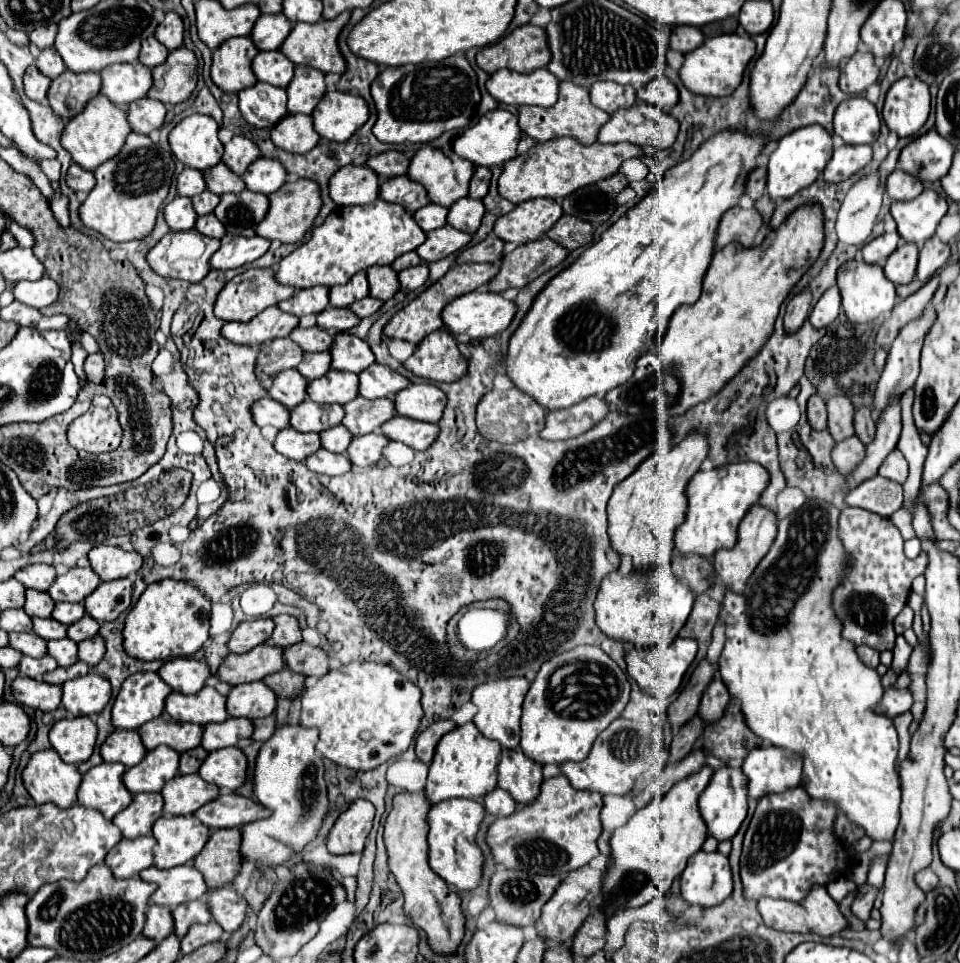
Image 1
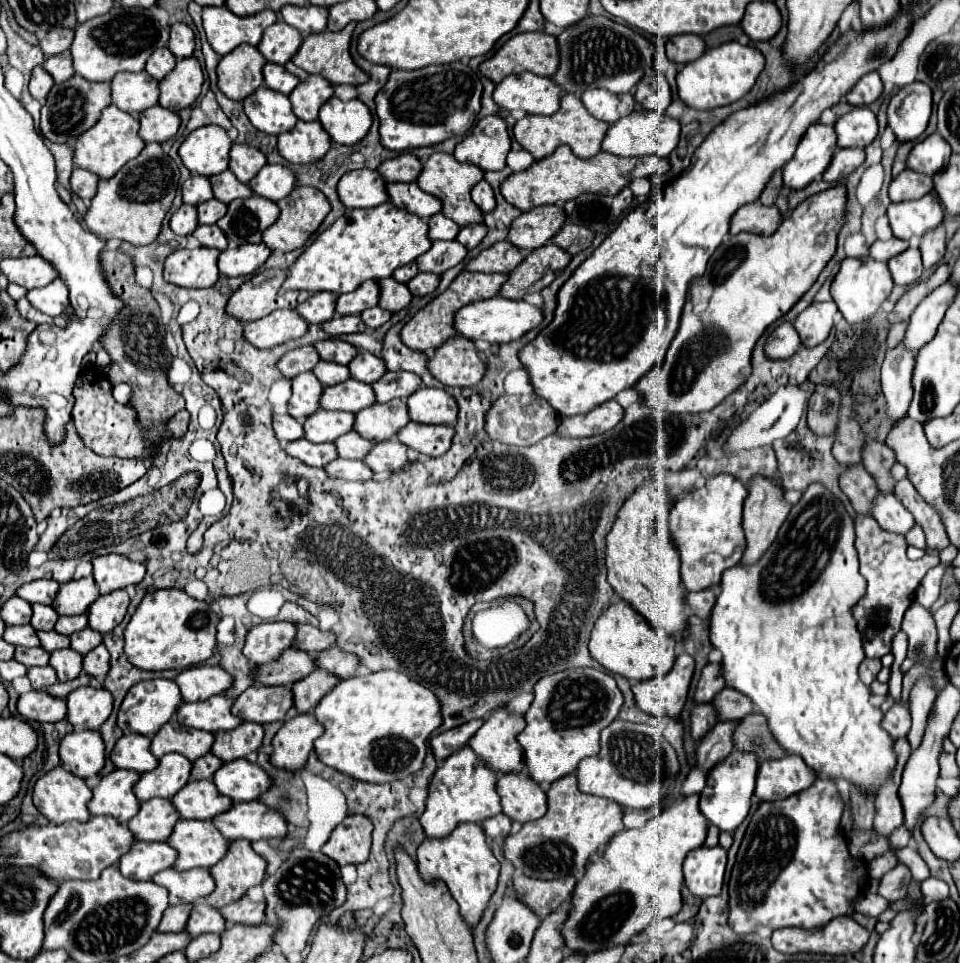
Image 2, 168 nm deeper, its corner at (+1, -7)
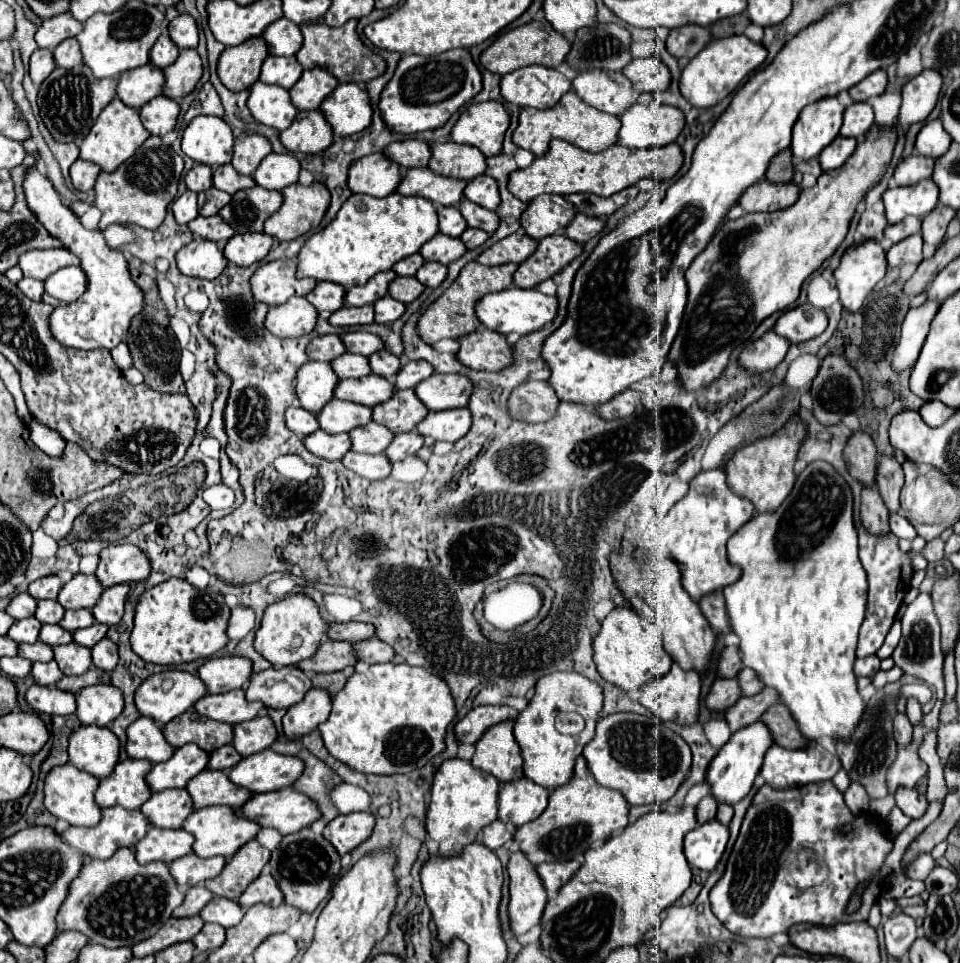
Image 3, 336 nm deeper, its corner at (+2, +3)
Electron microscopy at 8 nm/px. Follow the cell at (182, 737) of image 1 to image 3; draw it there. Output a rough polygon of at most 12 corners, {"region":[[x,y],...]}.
{"region":[[176,716],[164,728],[172,748],[188,742],[212,752],[232,740],[232,726],[198,716]]}

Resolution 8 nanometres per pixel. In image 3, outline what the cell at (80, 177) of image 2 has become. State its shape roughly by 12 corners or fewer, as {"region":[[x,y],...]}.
{"region":[[78,158],[70,168],[72,184],[90,192],[100,166]]}

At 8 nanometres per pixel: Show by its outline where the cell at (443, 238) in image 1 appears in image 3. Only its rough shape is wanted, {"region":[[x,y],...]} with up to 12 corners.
{"region":[[438,232],[420,254],[424,260],[450,264],[466,246],[460,238]]}

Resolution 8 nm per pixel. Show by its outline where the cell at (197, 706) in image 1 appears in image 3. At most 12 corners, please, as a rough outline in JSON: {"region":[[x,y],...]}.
{"region":[[240,688],[206,694],[194,704],[200,716],[232,726],[252,720],[262,704]]}

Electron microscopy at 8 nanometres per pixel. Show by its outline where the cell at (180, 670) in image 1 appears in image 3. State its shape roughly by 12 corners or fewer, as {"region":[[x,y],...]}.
{"region":[[242,656],[210,658],[198,668],[210,694],[240,688],[252,674]]}

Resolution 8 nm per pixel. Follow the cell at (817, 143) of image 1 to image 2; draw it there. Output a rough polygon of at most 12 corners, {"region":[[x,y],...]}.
{"region":[[813,124],[783,168],[799,190],[821,178],[837,150],[833,126]]}

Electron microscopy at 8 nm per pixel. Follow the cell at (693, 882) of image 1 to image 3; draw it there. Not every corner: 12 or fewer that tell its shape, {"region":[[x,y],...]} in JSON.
{"region":[[718,820],[684,838],[690,866],[712,872],[726,848],[728,828]]}

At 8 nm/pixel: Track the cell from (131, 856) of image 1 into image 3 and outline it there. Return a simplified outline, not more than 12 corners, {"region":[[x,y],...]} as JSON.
{"region":[[150,828],[134,846],[138,864],[192,852],[184,830]]}

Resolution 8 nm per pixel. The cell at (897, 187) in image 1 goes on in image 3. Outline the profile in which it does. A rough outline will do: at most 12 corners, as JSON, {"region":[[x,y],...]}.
{"region":[[904,158],[896,170],[898,186],[914,186],[932,178],[934,160]]}

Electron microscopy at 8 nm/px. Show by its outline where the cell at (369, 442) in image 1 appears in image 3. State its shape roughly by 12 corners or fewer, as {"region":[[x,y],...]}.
{"region":[[416,432],[396,434],[384,450],[390,462],[398,462],[422,448]]}

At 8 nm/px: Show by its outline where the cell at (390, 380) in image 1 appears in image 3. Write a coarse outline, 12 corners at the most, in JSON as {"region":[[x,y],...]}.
{"region":[[424,360],[404,362],[394,376],[396,390],[414,388],[434,374]]}

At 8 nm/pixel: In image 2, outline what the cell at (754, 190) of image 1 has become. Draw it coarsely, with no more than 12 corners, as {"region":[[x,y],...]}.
{"region":[[781,170],[771,176],[759,202],[773,206],[783,182]]}

